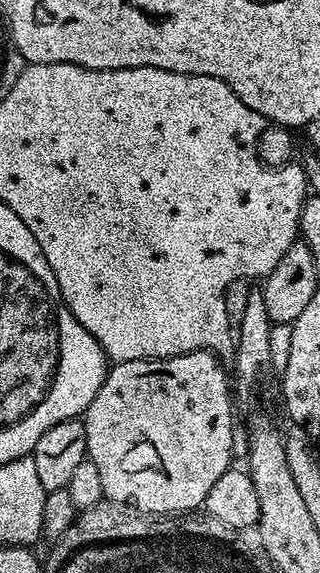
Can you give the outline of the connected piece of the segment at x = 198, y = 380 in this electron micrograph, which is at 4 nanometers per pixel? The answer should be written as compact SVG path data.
M194 350L172 358L142 358L132 362L117 362L108 369L107 379L101 384L97 396L93 396L86 414L81 418L85 424L87 458L97 466L98 475L101 476L103 497L106 501L124 502L125 505L131 505L135 509L144 510L145 513L173 513L175 515L198 511L206 503L209 488L213 488L214 482L220 476L225 476L225 472L233 466L233 436L237 421L235 421L235 410L231 407L231 390L227 387L229 374L228 371L226 374L223 368L225 368L224 363L210 350Z

